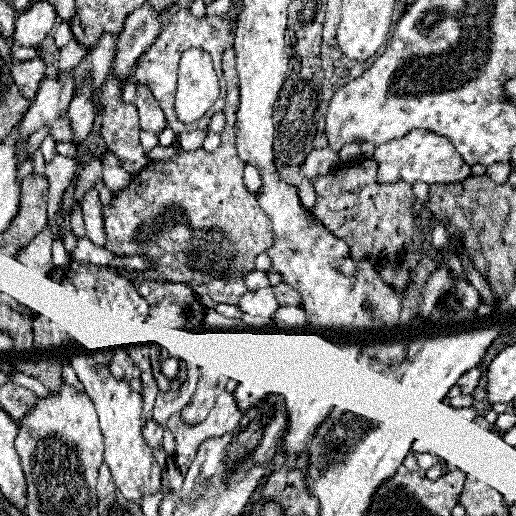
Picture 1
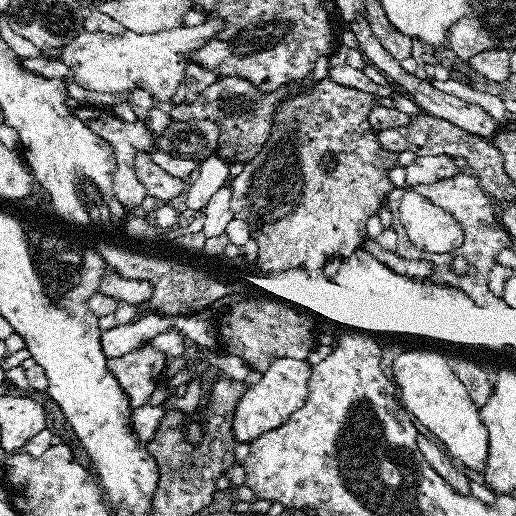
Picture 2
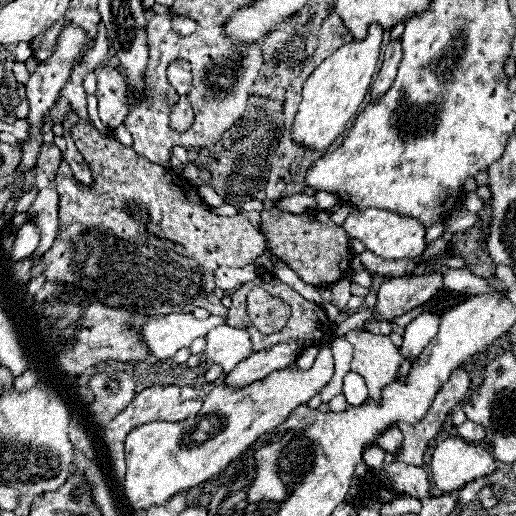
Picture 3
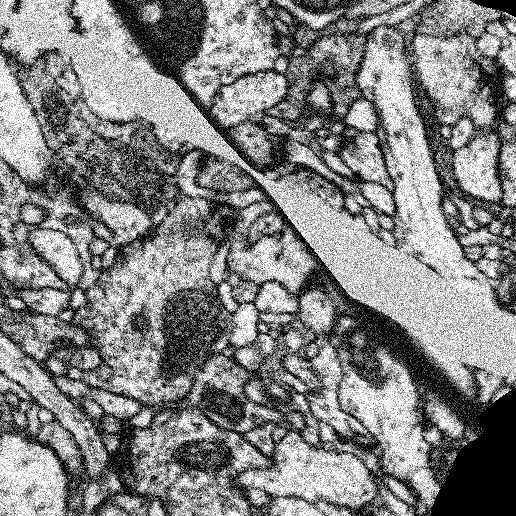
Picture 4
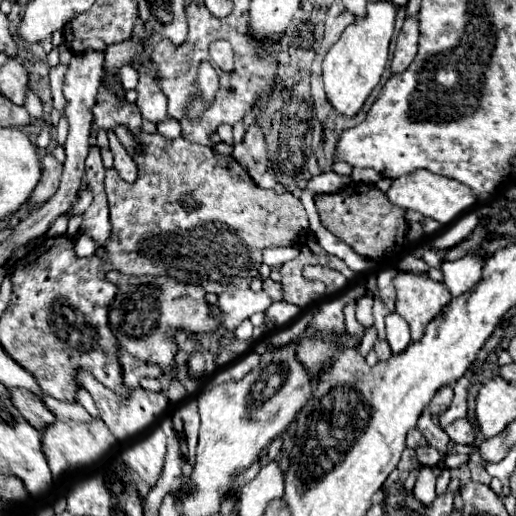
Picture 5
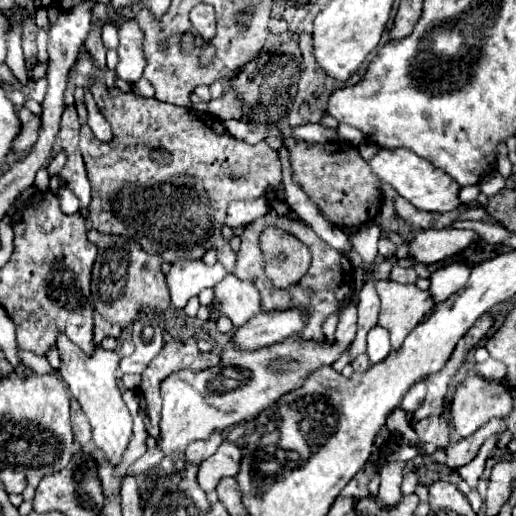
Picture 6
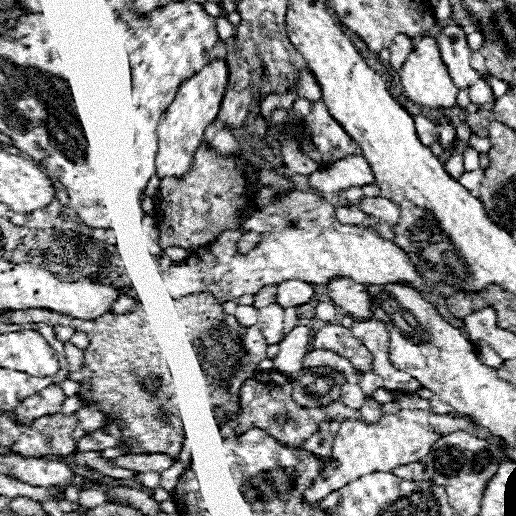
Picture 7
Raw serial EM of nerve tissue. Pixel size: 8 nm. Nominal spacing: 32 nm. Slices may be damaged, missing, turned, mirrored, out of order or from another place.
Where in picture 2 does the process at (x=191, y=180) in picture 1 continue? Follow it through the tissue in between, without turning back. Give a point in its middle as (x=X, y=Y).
(x=315, y=175)

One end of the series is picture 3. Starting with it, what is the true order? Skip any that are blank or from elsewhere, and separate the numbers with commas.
3, 6, 5, 4, 2, 7, 1

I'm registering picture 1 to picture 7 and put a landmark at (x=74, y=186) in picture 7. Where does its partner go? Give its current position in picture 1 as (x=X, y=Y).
(x=368, y=85)

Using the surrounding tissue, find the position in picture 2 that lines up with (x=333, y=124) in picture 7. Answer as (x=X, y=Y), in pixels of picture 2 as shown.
(x=128, y=385)

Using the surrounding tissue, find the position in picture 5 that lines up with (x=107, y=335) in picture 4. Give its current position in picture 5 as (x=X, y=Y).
(x=157, y=175)

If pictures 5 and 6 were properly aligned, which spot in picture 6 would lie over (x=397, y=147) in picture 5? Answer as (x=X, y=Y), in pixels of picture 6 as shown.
(x=385, y=114)

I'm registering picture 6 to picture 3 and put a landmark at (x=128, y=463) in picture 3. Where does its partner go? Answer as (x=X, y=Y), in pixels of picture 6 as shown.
(x=163, y=405)

